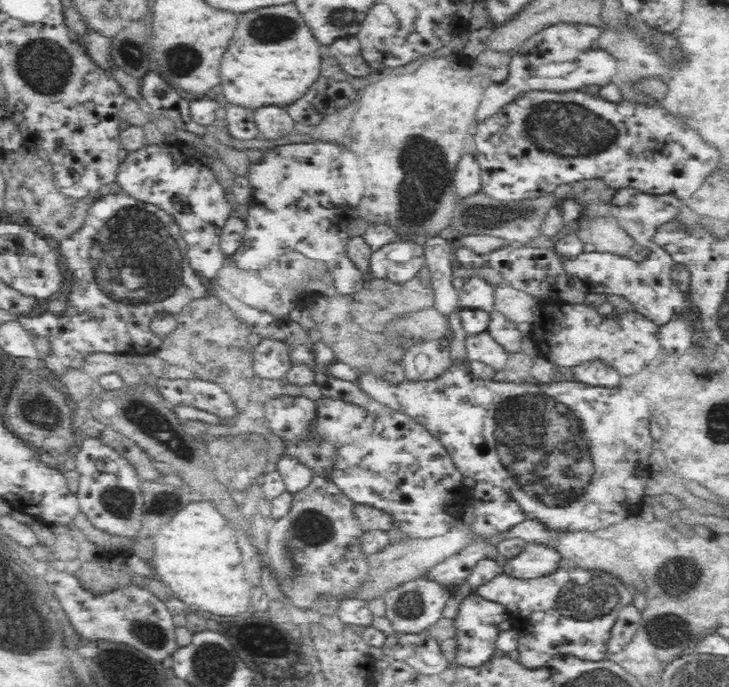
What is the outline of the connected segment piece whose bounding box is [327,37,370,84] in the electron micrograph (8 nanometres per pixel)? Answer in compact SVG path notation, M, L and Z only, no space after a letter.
M356 37L336 40L332 46L327 48L328 54L339 62L344 72L352 77L354 83L361 84L370 77L365 67L365 60L362 58L360 42Z

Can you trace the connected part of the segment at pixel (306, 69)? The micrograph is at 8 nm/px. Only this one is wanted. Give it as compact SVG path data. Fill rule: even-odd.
M292 4L270 6L238 16L238 28L222 58L220 80L222 96L236 106L256 109L260 106L286 106L302 98L320 77L320 48Z

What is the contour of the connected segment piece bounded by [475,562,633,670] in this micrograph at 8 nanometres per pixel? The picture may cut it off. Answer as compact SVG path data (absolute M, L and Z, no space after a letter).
M568 562L558 563L557 569L544 577L522 580L502 573L475 590L482 598L507 608L510 614L507 625L517 631L518 663L524 664L524 668L528 670L542 668L554 654L568 652L582 660L598 662L608 660L608 641L614 624L618 622L619 609L631 605L633 593L630 586L622 582L622 578L614 577L614 573L610 571L611 569L591 569Z

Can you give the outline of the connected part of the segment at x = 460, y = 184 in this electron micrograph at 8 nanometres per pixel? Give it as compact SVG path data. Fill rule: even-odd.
M465 151L457 166L458 168L454 172L456 196L459 199L464 199L480 193L482 186L481 168L474 157L473 151Z

